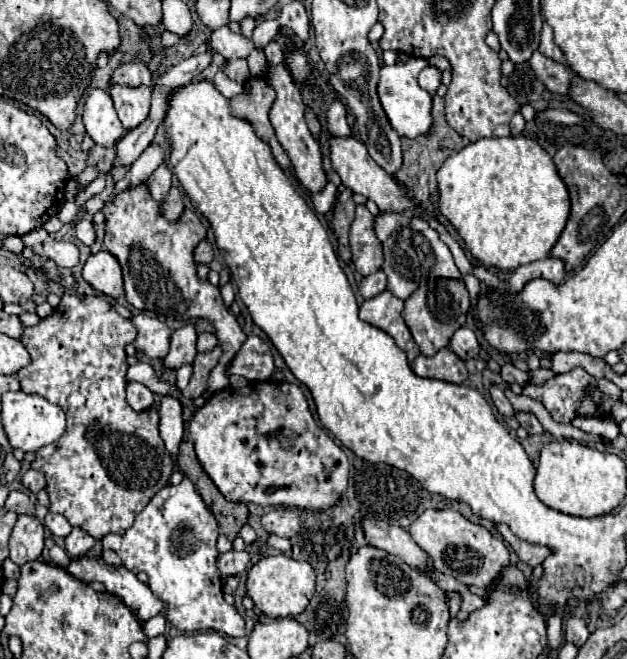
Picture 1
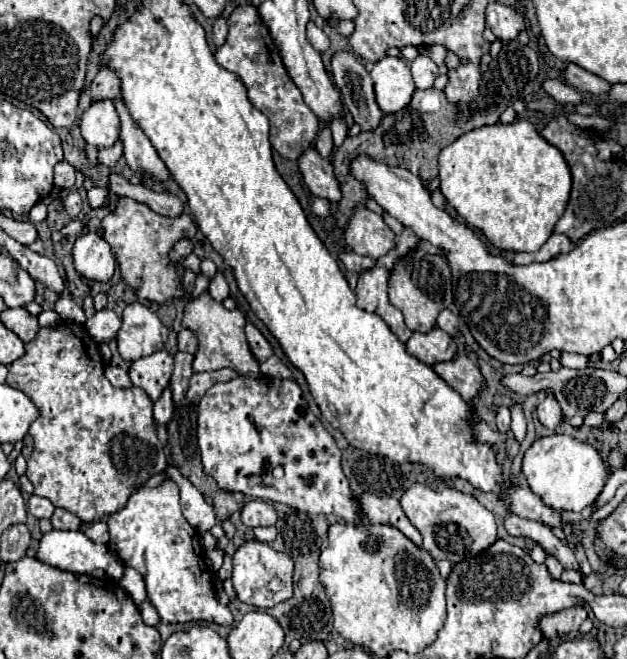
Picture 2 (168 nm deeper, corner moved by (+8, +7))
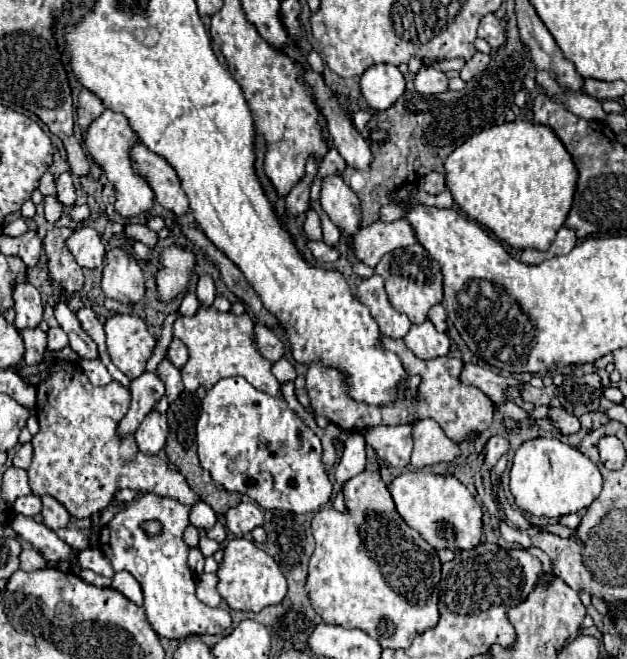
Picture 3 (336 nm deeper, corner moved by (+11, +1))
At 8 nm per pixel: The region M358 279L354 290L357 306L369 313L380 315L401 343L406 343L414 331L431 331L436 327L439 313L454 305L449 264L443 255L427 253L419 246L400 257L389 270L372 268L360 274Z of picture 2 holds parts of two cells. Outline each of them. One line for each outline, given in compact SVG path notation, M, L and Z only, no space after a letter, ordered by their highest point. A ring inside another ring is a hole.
M418 246L400 257L396 265L389 268L388 275L389 300L403 313L404 321L411 332L431 331L436 327L439 313L454 305L451 269L443 255L427 253Z
M372 268L360 274L354 293L357 306L369 313L377 313L385 320L389 329L401 343L410 339L412 332L408 329L403 313L391 304L388 297L389 275L385 268Z

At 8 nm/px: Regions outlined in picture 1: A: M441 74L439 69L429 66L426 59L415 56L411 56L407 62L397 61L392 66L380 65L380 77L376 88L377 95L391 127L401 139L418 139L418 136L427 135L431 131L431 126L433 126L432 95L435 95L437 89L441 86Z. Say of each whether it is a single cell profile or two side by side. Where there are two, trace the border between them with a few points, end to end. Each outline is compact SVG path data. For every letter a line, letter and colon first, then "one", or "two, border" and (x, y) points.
A: two, border (427, 65), (418, 73), (417, 82), (432, 94)

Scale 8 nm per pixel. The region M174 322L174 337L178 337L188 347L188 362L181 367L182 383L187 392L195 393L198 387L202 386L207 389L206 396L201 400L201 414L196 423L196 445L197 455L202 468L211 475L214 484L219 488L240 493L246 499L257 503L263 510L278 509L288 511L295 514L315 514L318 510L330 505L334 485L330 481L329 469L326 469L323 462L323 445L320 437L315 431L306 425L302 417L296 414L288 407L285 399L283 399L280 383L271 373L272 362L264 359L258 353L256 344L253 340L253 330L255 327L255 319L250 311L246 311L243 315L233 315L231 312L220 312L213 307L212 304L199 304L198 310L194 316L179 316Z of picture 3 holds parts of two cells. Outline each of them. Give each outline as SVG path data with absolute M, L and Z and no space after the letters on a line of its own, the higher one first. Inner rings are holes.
M199 304L194 316L179 316L174 322L174 337L188 347L188 362L181 367L182 383L187 392L195 393L198 387L214 387L220 379L243 377L258 391L281 397L280 383L271 373L272 362L258 353L253 340L255 319L250 311L243 315L220 312L212 304Z
M243 377L220 379L207 389L201 400L201 414L196 423L197 455L202 468L219 488L240 493L263 510L278 509L295 514L315 514L330 505L334 485L323 462L323 445L315 431L288 407L283 396L258 391Z

